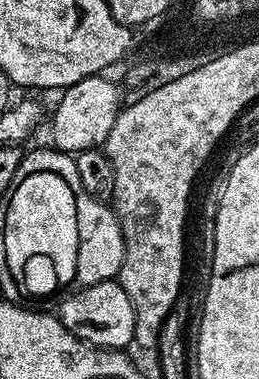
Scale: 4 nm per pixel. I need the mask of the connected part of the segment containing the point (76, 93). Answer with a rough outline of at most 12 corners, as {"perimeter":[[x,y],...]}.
{"perimeter":[[87,77],[59,94],[51,144],[100,149],[122,108],[122,89]]}

